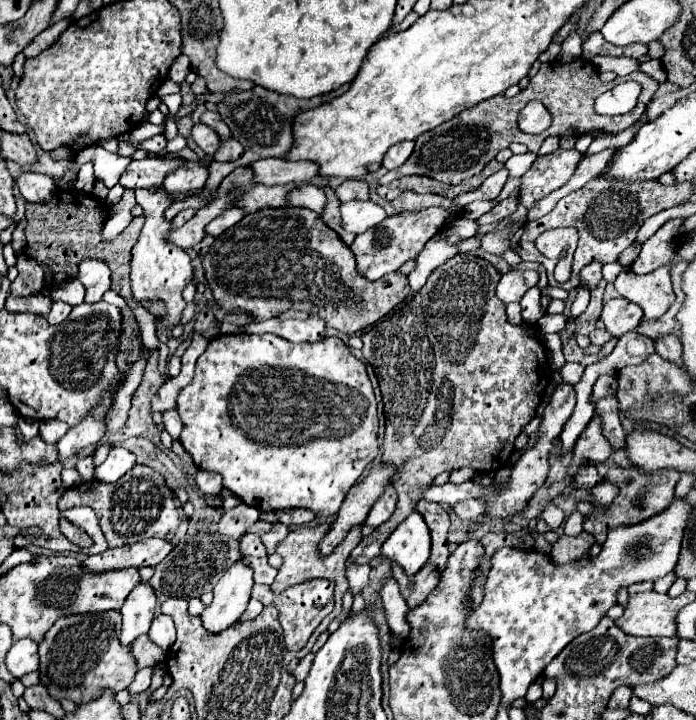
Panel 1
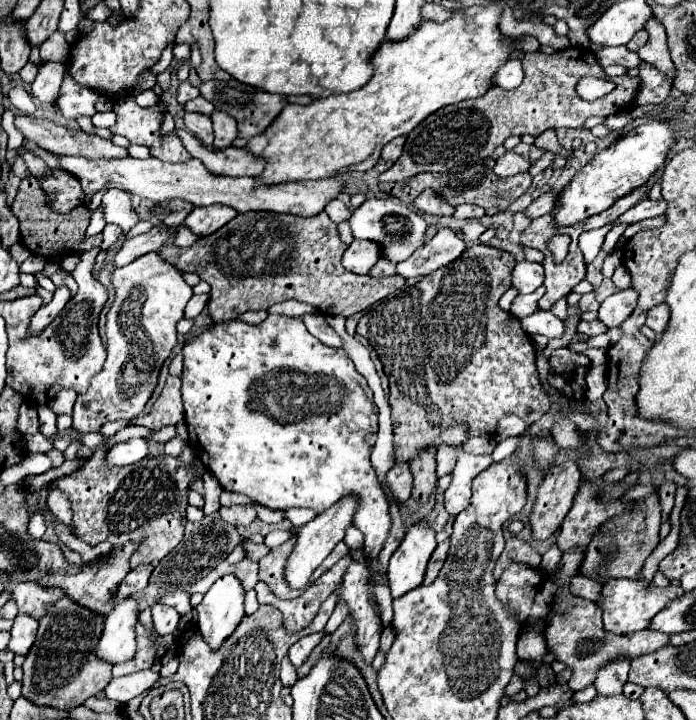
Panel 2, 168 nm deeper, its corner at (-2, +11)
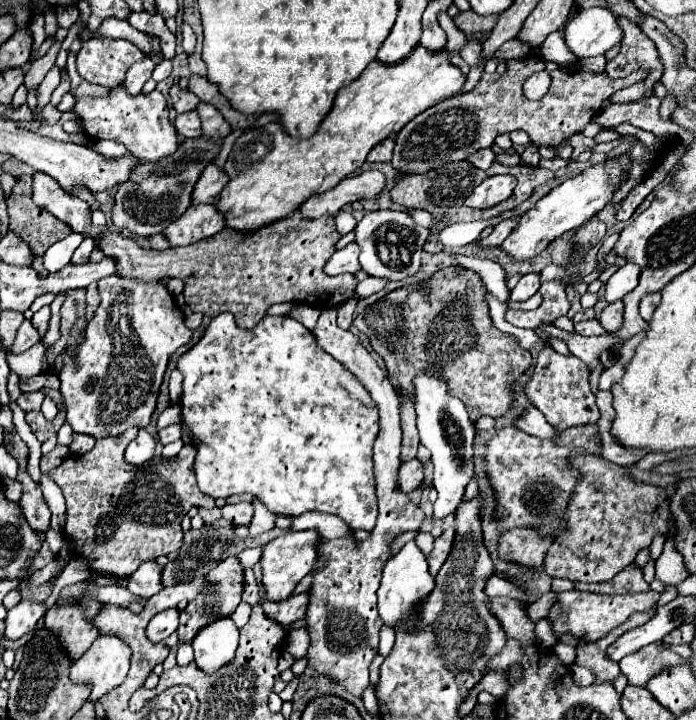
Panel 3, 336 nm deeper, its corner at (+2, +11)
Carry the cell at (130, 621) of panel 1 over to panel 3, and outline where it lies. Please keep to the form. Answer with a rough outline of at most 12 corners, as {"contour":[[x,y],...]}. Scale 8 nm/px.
{"contour":[[98,637],[70,667],[96,703],[124,683],[128,647]]}

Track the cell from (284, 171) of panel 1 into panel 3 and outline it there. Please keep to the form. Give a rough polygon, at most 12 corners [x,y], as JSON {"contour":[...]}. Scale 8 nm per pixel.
{"contour":[[208,165],[192,191],[192,205],[214,203],[224,171]]}

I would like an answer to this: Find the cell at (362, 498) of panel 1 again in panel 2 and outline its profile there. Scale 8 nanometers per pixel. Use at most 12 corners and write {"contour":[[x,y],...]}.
{"contour":[[342,497],[294,531],[284,577],[306,587],[314,569],[344,539],[358,497]]}

